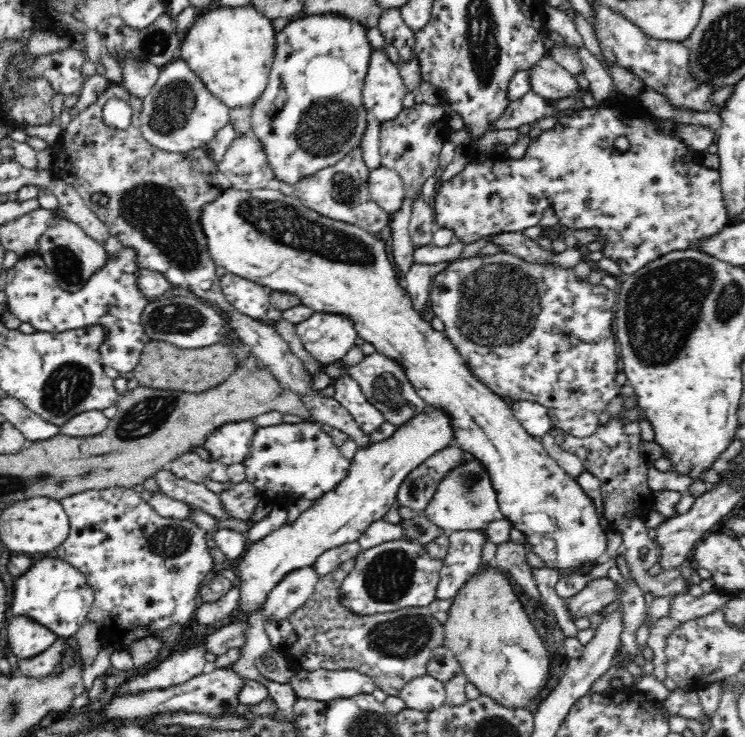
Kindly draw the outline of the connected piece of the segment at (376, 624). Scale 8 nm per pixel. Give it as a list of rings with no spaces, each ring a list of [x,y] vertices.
[[[356,558],[347,560],[331,574],[320,577],[310,598],[290,614],[288,619],[293,624],[298,639],[290,650],[282,653],[282,656],[290,663],[294,672],[318,669],[357,670],[371,676],[375,686],[386,694],[396,696],[407,682],[426,675],[426,664],[432,658],[432,650],[436,646],[444,645],[445,628],[438,619],[434,618],[429,607],[402,608],[370,614],[370,616],[362,616],[346,610],[339,601],[339,588],[341,582],[354,569],[354,562]]]

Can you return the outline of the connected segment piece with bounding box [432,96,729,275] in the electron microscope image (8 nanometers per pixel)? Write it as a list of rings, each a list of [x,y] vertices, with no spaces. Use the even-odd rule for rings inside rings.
[[[588,97],[587,105],[582,109],[576,109],[570,115],[562,115],[562,112],[555,116],[556,124],[550,129],[542,131],[536,138],[532,139],[527,147],[527,151],[520,159],[500,158],[500,155],[493,157],[482,157],[481,159],[470,159],[461,172],[456,174],[448,181],[440,182],[437,191],[432,199],[435,221],[437,228],[448,228],[453,230],[454,240],[463,242],[465,245],[486,238],[486,236],[494,236],[494,234],[502,234],[505,232],[521,232],[525,228],[536,226],[544,214],[544,210],[552,208],[554,214],[559,218],[559,224],[567,226],[574,230],[590,230],[595,228],[599,236],[600,242],[604,242],[601,249],[602,254],[610,260],[614,260],[620,267],[622,275],[634,274],[649,262],[664,256],[676,250],[692,249],[692,246],[698,244],[698,240],[716,236],[722,232],[722,228],[729,224],[729,216],[724,204],[723,192],[721,191],[719,169],[712,169],[704,166],[702,163],[703,151],[690,150],[690,147],[674,133],[674,126],[677,126],[670,119],[660,119],[649,114],[644,107],[636,107],[635,98],[626,97],[624,102],[610,104],[606,106],[597,105],[597,101],[591,101]],[[618,136],[626,136],[630,147],[626,151],[619,151],[614,147],[614,139]]]

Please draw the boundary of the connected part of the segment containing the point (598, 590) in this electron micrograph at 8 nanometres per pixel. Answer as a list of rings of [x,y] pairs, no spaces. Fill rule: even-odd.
[[[608,577],[592,580],[584,590],[566,599],[568,613],[572,620],[580,616],[591,616],[614,600],[618,600],[624,590]]]

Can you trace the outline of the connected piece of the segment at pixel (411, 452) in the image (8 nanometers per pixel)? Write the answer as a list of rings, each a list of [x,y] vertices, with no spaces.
[[[440,409],[415,414],[404,426],[397,428],[387,440],[359,448],[342,482],[334,490],[323,494],[292,523],[287,522],[262,540],[246,548],[240,570],[239,618],[247,619],[262,608],[278,582],[292,572],[307,568],[331,548],[357,541],[372,522],[382,520],[384,514],[397,503],[397,492],[402,481],[433,454],[450,447],[454,428],[450,415]]]

